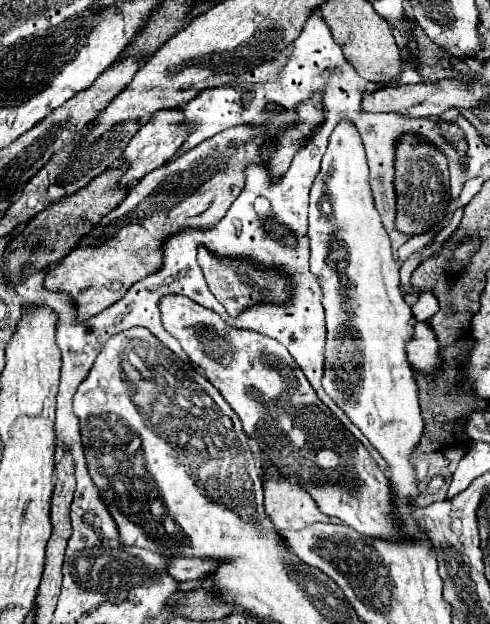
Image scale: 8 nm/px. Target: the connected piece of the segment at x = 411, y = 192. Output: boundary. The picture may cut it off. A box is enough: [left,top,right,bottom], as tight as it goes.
[394,133,450,235]

